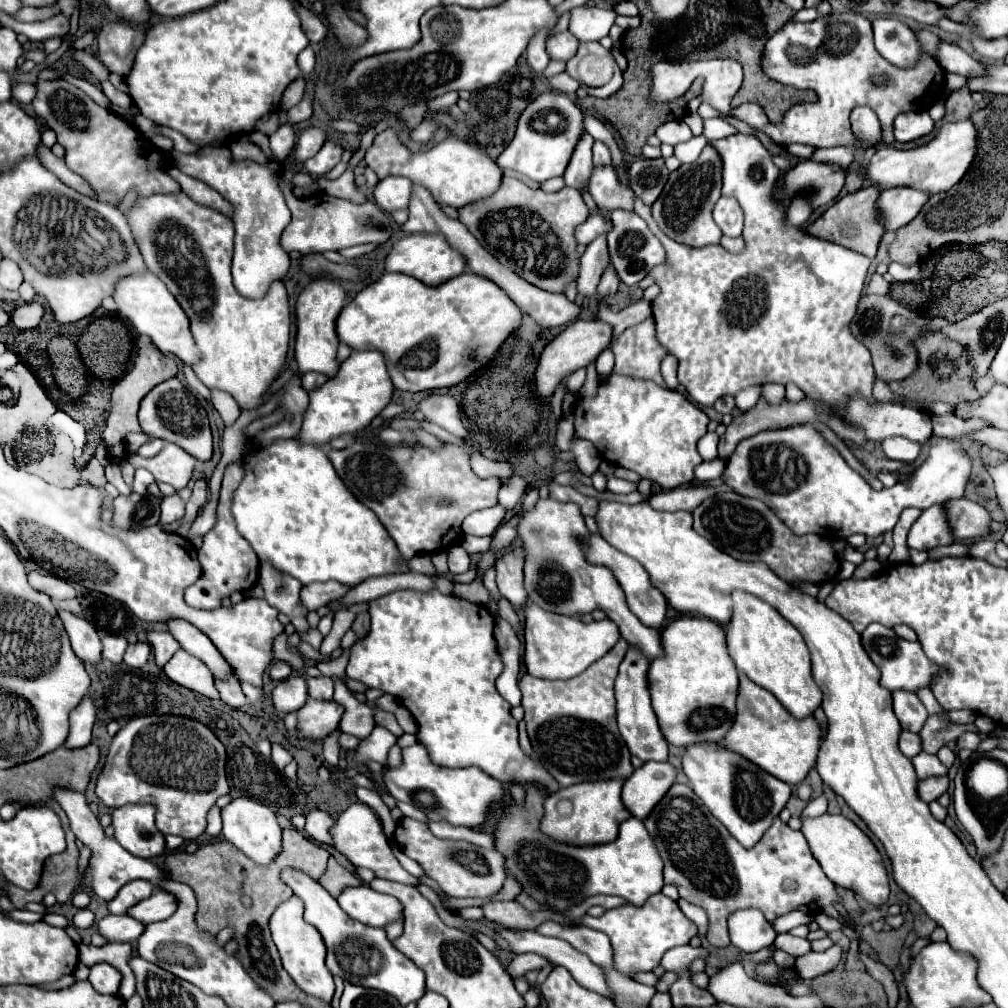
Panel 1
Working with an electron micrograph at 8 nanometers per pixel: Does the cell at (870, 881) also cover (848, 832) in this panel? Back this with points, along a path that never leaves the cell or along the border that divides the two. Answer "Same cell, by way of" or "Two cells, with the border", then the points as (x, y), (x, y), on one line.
Same cell, by way of (866, 863)

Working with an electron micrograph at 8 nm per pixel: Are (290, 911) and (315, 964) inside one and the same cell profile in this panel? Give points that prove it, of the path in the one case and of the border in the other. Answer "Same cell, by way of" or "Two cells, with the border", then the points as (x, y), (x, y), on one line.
Same cell, by way of (294, 938)

